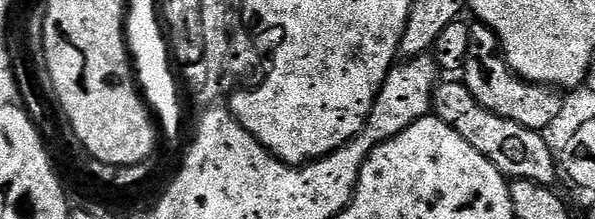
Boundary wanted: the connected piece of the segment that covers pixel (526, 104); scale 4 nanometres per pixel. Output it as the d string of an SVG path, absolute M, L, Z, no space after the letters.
M471 22L470 36L472 45L468 45L468 61L460 72L468 93L472 93L472 97L476 97L476 101L480 101L480 105L484 105L490 114L516 121L516 125L524 125L524 129L544 131L559 116L563 96L553 87L530 83L518 76L506 64L498 35L487 23Z

